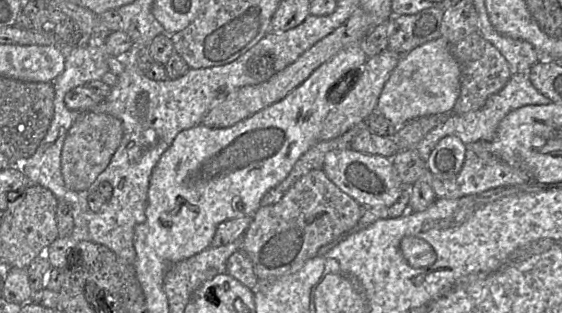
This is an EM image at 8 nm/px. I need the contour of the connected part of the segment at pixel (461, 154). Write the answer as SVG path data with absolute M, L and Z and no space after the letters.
M454 135L439 140L426 164L429 171L438 178L454 178L461 170L466 158L466 144Z

